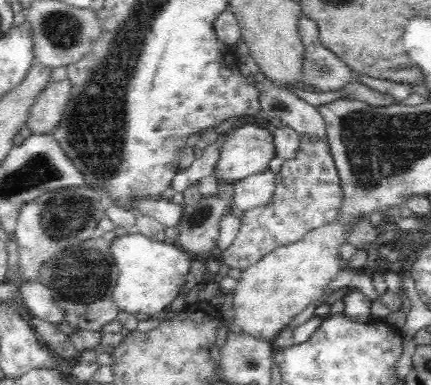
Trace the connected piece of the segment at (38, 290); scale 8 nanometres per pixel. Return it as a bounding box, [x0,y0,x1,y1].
[18,280,64,323]

